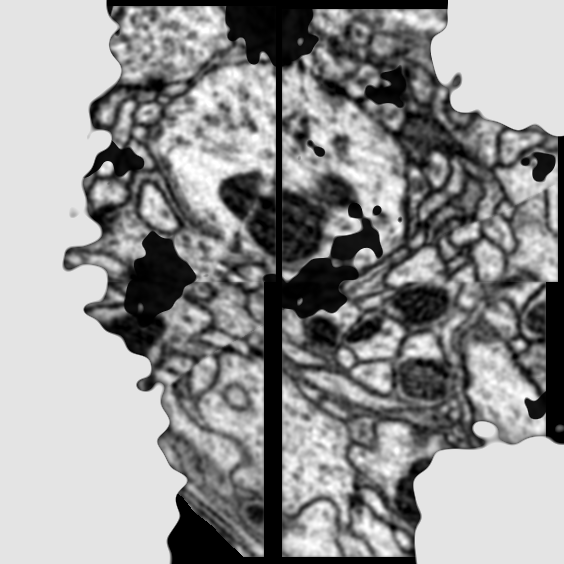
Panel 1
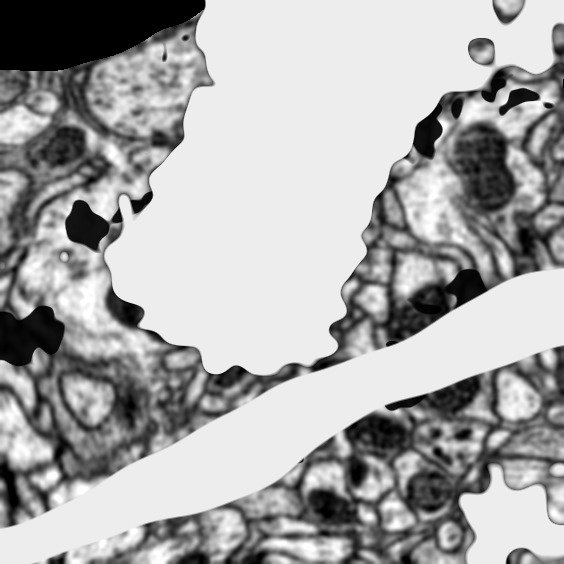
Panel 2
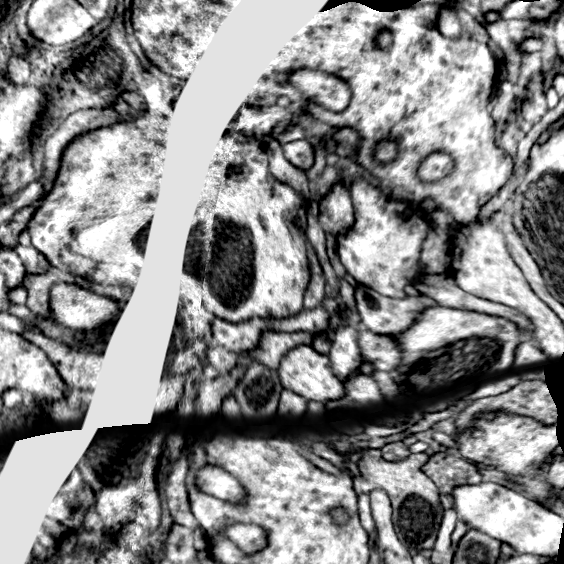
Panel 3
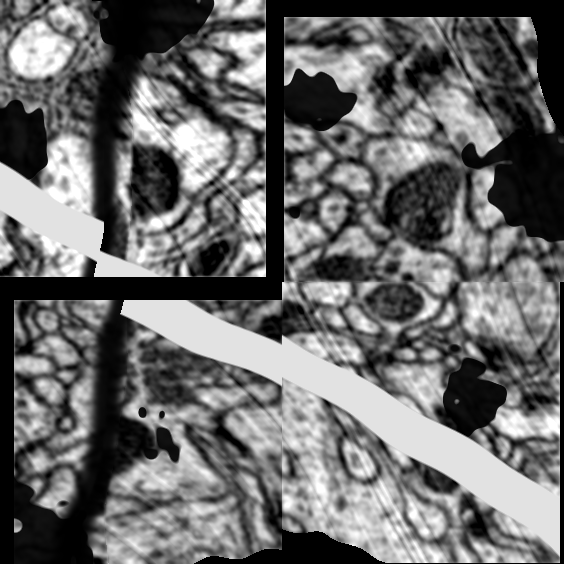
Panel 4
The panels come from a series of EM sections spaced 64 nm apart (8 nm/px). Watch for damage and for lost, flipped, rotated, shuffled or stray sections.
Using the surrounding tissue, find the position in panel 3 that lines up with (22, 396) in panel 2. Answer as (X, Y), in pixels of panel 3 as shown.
(11, 274)

